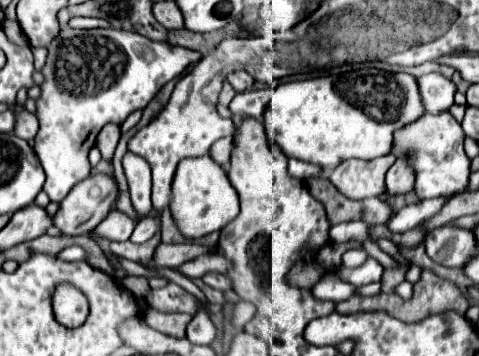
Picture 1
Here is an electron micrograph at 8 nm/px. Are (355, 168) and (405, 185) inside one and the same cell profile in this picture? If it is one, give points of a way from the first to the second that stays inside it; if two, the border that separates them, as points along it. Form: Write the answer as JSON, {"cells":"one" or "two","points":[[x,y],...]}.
{"cells":"two","points":[[387,193],[387,189],[385,188],[385,176],[388,172],[388,169],[391,167],[391,164],[394,162],[394,157]]}

